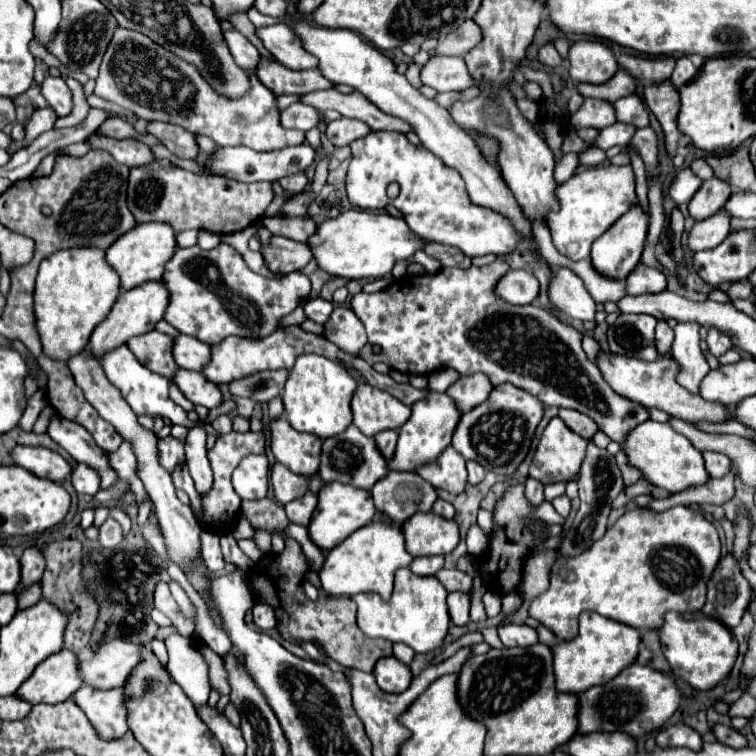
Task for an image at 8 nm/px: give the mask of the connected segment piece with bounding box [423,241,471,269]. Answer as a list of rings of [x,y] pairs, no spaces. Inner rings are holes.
[[[425,241],[425,249],[423,251],[427,255],[439,259],[443,267],[463,267],[463,269],[467,269],[471,265],[471,259],[467,255],[463,255],[455,247],[447,247],[447,245],[439,245],[439,243]]]

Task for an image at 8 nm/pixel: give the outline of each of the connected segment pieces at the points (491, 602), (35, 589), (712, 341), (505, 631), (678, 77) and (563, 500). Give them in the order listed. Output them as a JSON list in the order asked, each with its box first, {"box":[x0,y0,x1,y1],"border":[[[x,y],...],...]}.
[{"box":[483,593,501,617],"border":[[[485,593],[483,603],[485,603],[485,611],[487,611],[489,617],[497,617],[501,613],[501,597],[499,595]]]},{"box":[19,583,41,611],"border":[[[37,583],[37,585],[33,585],[33,587],[29,587],[29,589],[25,589],[21,593],[21,597],[19,597],[19,611],[35,605],[39,599],[41,599],[41,585]]]},{"box":[707,329,733,357],"border":[[[709,329],[707,345],[709,345],[709,351],[711,351],[715,357],[723,355],[725,351],[729,351],[729,349],[733,347],[731,339],[729,339],[725,333],[719,333],[719,329]]]},{"box":[499,623,539,647],"border":[[[509,623],[505,627],[499,627],[499,637],[505,647],[531,647],[539,643],[539,635],[529,625],[515,625]]]},{"box":[671,55,697,89],"border":[[[683,55],[683,57],[677,59],[677,67],[675,67],[673,75],[671,75],[671,81],[673,81],[673,85],[679,89],[679,87],[683,87],[685,83],[689,83],[695,75],[697,75],[697,67],[691,63],[689,55]]]},{"box":[551,495,571,517],"border":[[[561,495],[561,497],[553,499],[551,503],[553,503],[553,507],[555,507],[555,511],[557,511],[559,515],[563,515],[563,517],[569,515],[569,511],[571,511],[571,499],[569,499],[567,495]]]}]

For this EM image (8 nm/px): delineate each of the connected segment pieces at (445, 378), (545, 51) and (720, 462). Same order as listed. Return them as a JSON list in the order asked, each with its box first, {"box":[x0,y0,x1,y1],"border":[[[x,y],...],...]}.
[{"box":[428,368,460,393],"border":[[[447,368],[429,375],[428,386],[432,391],[444,393],[460,377],[459,373]]]},{"box":[537,41,563,69],"border":[[[551,41],[539,49],[539,55],[537,57],[539,57],[539,61],[543,65],[547,65],[551,69],[555,69],[555,67],[559,67],[563,63],[563,57],[557,53],[557,49],[555,49],[555,45]]]},{"box":[702,451,730,478],"border":[[[703,451],[702,454],[705,468],[712,478],[721,478],[729,473],[730,461],[727,456],[713,451]]]}]

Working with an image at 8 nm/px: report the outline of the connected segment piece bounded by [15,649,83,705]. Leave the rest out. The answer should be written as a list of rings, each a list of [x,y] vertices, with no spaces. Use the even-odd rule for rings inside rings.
[[[63,649],[55,653],[55,657],[47,657],[35,673],[31,673],[31,681],[23,683],[23,689],[19,689],[19,695],[23,701],[31,705],[39,703],[61,703],[69,699],[75,689],[79,689],[83,683],[79,667],[77,667],[77,657]]]

